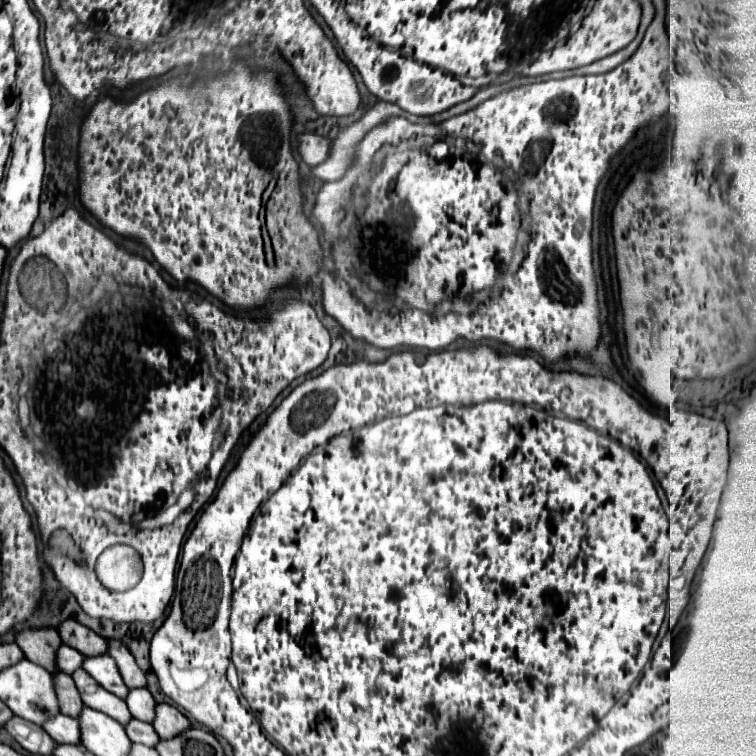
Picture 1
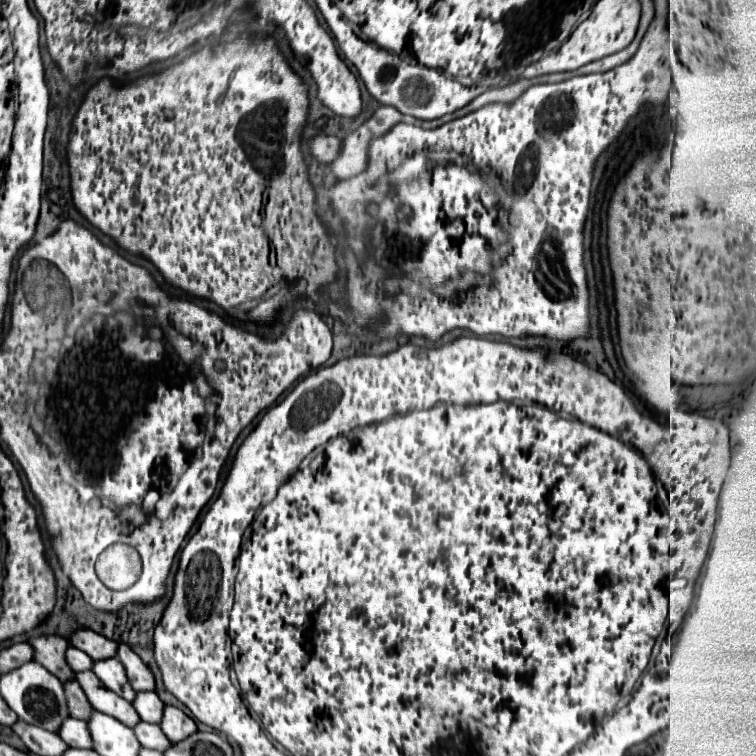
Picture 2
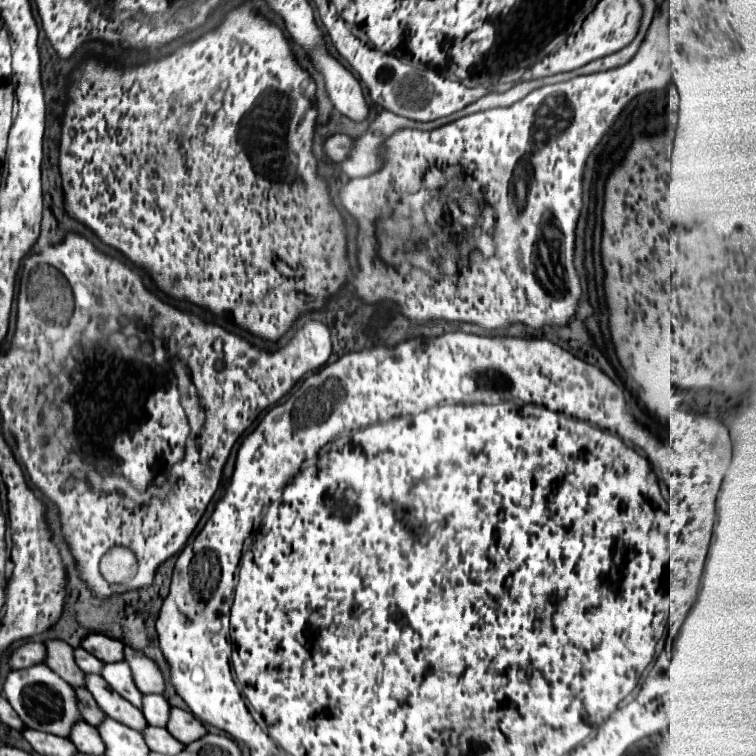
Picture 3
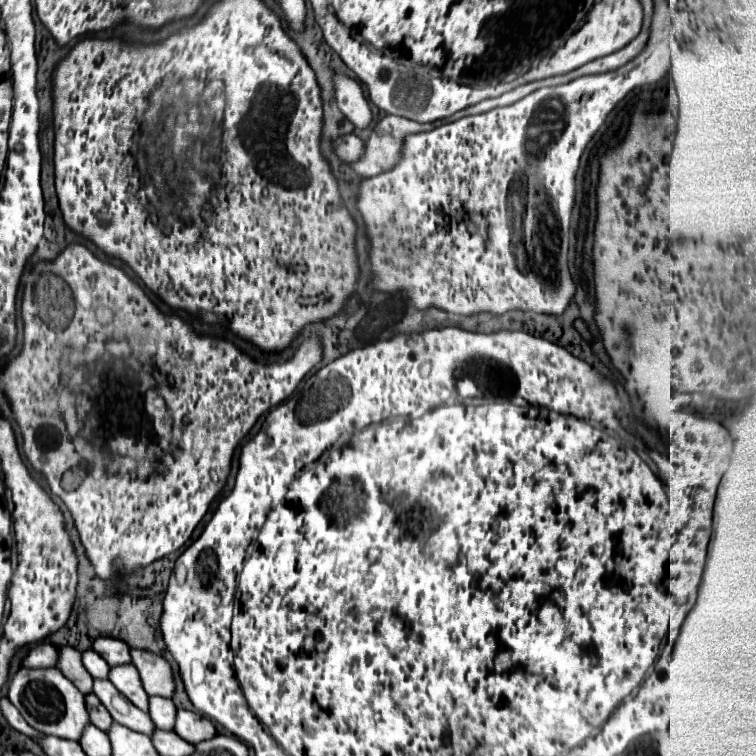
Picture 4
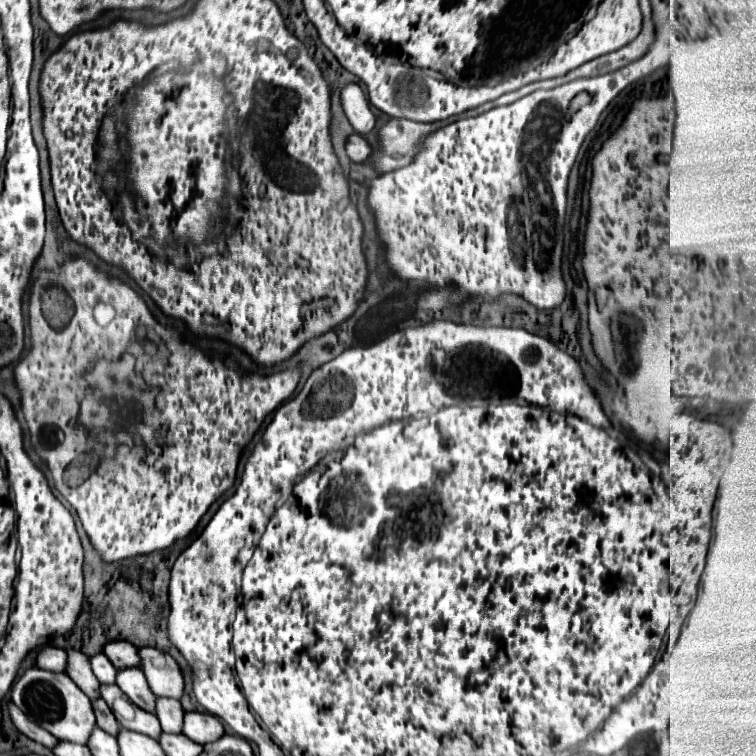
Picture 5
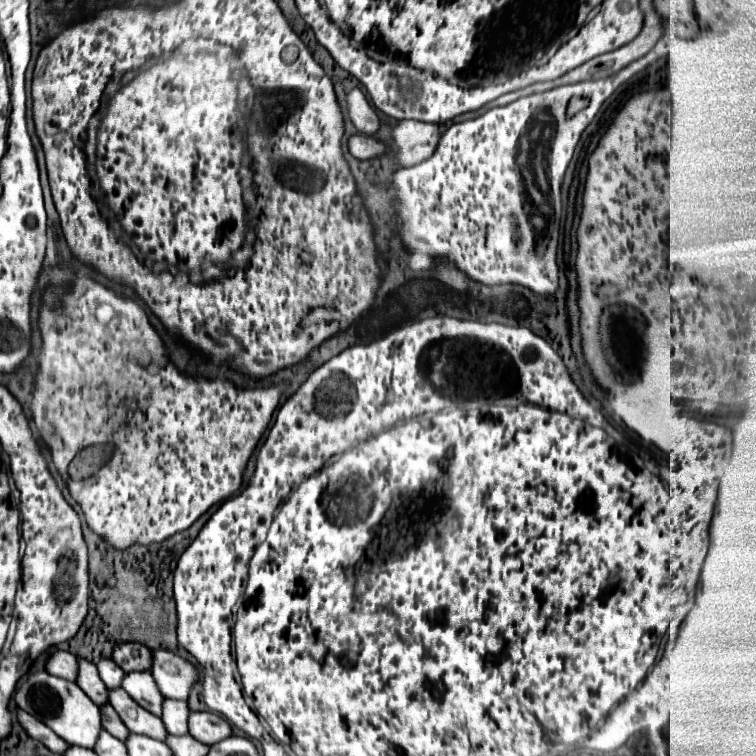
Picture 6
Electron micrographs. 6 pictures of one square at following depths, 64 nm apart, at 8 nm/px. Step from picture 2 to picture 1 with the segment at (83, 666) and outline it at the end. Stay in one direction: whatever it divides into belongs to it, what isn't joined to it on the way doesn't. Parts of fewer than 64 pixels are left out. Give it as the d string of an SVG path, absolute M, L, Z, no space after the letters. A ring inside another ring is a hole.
M62 644L62 646L56 650L56 670L58 670L58 672L72 674L76 668L80 668L82 660L84 660L84 656L82 656L78 650L70 648L70 646L64 646L64 644Z

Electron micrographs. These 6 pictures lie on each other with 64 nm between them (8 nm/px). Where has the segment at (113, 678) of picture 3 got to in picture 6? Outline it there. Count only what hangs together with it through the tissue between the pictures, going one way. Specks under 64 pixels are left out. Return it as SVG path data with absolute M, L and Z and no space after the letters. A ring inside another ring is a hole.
M128 672L128 674L124 674L122 688L144 710L160 716L160 708L162 708L164 696L156 688L156 684L152 680L152 674L148 674L148 672Z

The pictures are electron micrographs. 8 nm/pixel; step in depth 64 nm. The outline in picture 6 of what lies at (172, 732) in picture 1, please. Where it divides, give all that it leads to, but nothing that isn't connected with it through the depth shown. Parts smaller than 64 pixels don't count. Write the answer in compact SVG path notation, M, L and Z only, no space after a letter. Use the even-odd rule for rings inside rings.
M192 712L188 718L188 732L202 744L216 744L232 734L228 722L214 712Z

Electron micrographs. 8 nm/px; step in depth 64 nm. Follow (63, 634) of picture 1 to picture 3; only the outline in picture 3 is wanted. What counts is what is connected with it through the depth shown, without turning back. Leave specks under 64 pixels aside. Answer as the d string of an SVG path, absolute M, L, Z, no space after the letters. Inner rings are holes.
M96 632L88 634L82 640L82 648L86 652L92 652L102 662L118 662L124 658L124 654L122 654L124 644L120 640L114 640L114 638L108 638L104 634L96 634Z

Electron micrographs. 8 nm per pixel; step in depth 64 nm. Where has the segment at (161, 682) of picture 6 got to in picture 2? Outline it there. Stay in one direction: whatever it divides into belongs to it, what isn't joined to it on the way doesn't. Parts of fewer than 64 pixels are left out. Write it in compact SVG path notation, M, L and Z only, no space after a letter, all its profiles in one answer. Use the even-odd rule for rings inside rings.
M124 642L118 644L116 658L124 664L128 682L130 682L130 686L136 692L140 692L140 690L154 690L154 676L152 676L152 672L148 670L148 666Z

